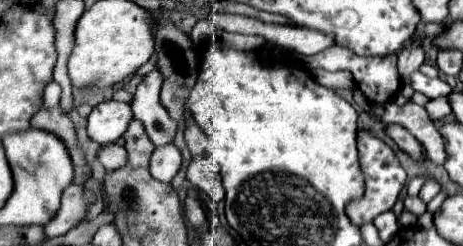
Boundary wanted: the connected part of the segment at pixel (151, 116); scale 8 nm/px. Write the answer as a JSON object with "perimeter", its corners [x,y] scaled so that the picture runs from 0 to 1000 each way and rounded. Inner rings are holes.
{"perimeter":[[[330,280],[326,297],[309,313],[283,411],[292,484],[309,500],[313,541],[322,549],[335,598],[374,581],[378,541],[382,541],[382,500],[365,476],[361,443],[343,419],[348,337],[352,337],[348,297]]]}

